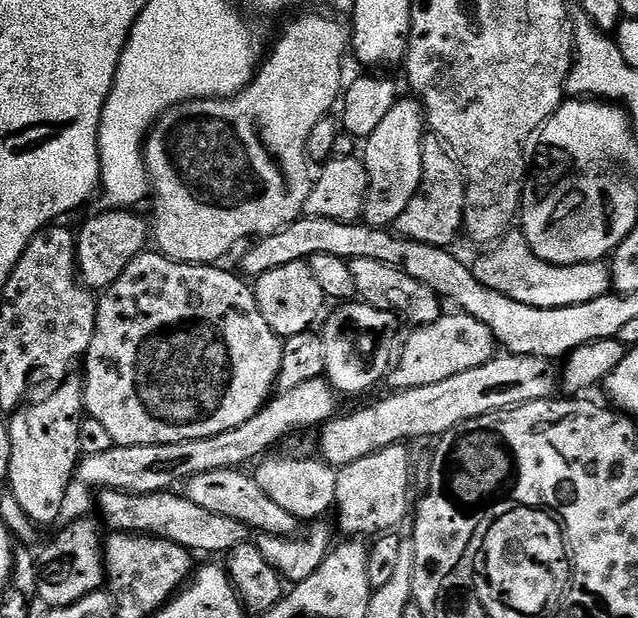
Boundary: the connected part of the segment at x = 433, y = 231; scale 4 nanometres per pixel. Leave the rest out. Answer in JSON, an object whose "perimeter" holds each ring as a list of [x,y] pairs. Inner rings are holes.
{"perimeter":[[[426,134],[421,143],[423,153],[423,173],[421,174],[421,188],[417,195],[403,209],[395,224],[396,234],[411,242],[448,248],[463,231],[465,222],[465,176],[461,173],[461,166],[457,164],[448,147],[436,135]]]}

